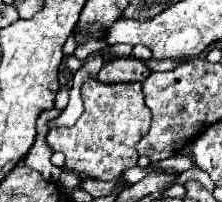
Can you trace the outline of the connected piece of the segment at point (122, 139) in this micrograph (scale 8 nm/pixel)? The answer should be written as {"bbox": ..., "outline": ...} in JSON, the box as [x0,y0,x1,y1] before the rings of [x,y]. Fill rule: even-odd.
{"bbox":[46,80,152,180],"outline":[[[88,80],[84,82],[82,98],[86,106],[82,118],[72,128],[48,132],[46,140],[52,150],[58,150],[66,156],[64,170],[72,170],[96,180],[118,178],[122,170],[136,166],[136,142],[150,130],[152,114],[144,104],[142,84],[104,84],[98,80]]]}

